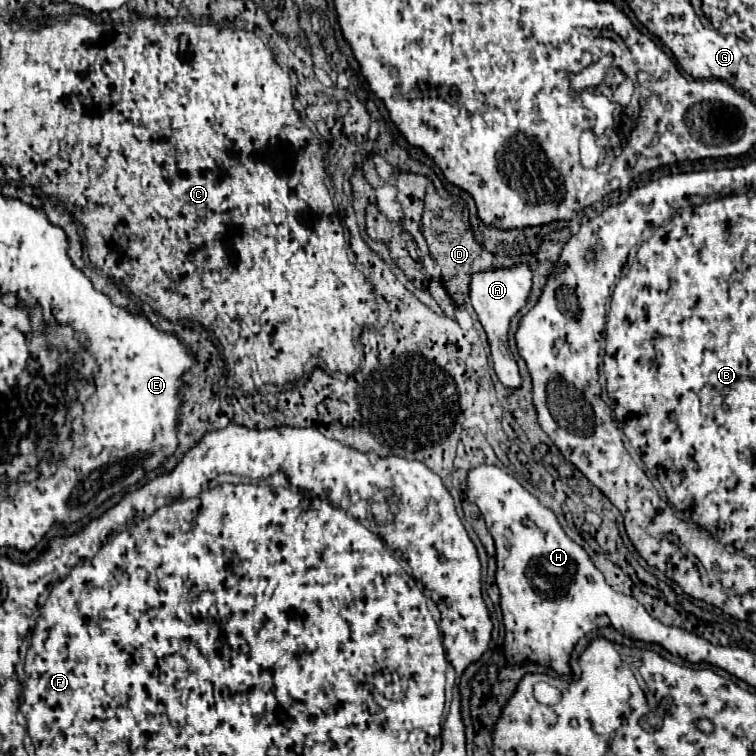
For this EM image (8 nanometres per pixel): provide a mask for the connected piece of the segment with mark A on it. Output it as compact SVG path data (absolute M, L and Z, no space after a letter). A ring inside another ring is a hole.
M521 262L521 264L513 264L509 268L493 268L493 270L475 272L475 276L471 276L469 288L471 288L471 292L469 292L471 304L479 316L479 322L483 324L483 330L485 330L489 346L491 346L491 358L493 358L495 374L503 386L519 388L521 376L517 370L517 362L515 362L515 358L507 346L507 332L509 332L511 318L519 312L519 308L523 308L523 304L529 296L531 268L529 268L529 264Z

